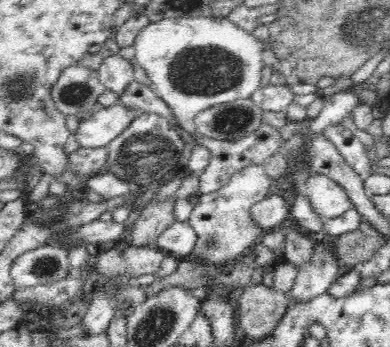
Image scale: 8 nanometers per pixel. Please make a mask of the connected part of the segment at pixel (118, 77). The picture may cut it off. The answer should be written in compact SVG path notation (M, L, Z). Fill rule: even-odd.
M119 53L106 56L98 68L100 82L105 88L119 94L135 79L135 72L130 60L120 56Z

